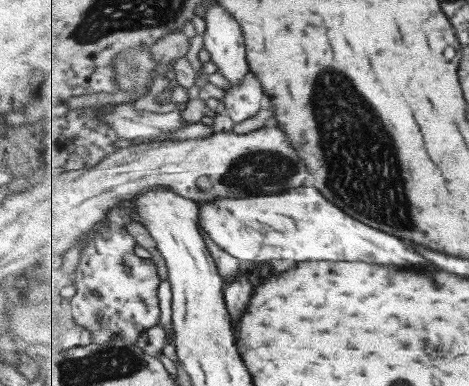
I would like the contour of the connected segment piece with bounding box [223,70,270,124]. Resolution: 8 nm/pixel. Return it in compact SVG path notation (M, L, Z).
M249 71L240 86L223 92L223 102L231 120L236 123L253 118L259 110L269 107L270 102L257 73Z

